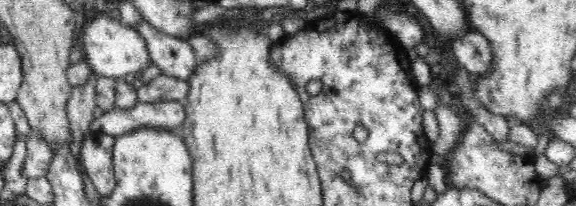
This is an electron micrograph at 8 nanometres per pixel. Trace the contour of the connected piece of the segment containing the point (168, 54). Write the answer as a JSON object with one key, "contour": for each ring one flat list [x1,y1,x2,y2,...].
{"contour":[[144,19,133,28,144,38,151,63,155,63,162,74,189,81,198,62,186,39,161,32]]}

